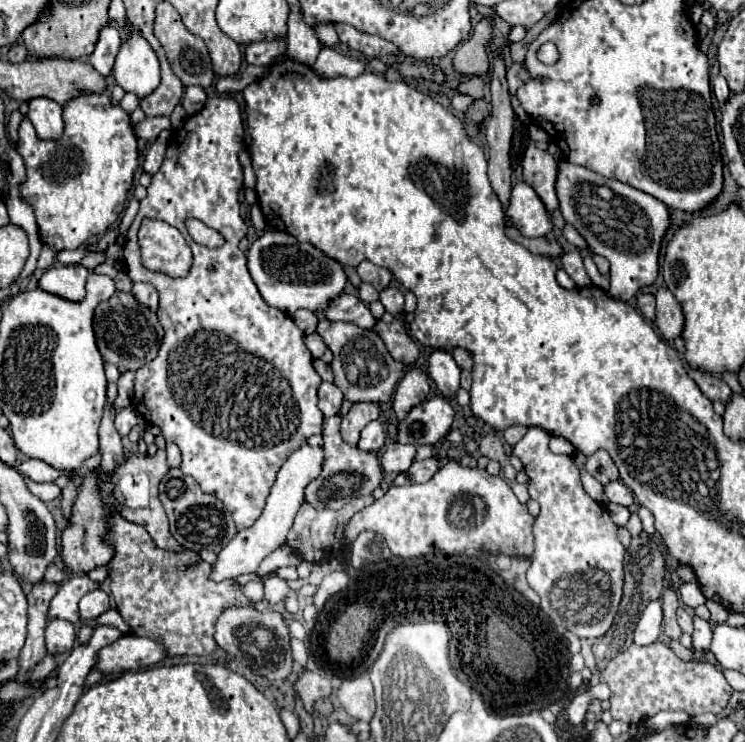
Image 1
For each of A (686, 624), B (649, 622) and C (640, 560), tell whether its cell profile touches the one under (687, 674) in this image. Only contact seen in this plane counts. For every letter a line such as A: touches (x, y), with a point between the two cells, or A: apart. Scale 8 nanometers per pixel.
A: apart
B: touches (647, 644)
C: touches (616, 655)

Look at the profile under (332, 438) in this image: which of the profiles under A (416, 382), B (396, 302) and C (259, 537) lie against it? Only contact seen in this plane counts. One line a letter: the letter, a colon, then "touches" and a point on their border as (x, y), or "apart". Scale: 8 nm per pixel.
A: apart
B: apart
C: touches (318, 475)

